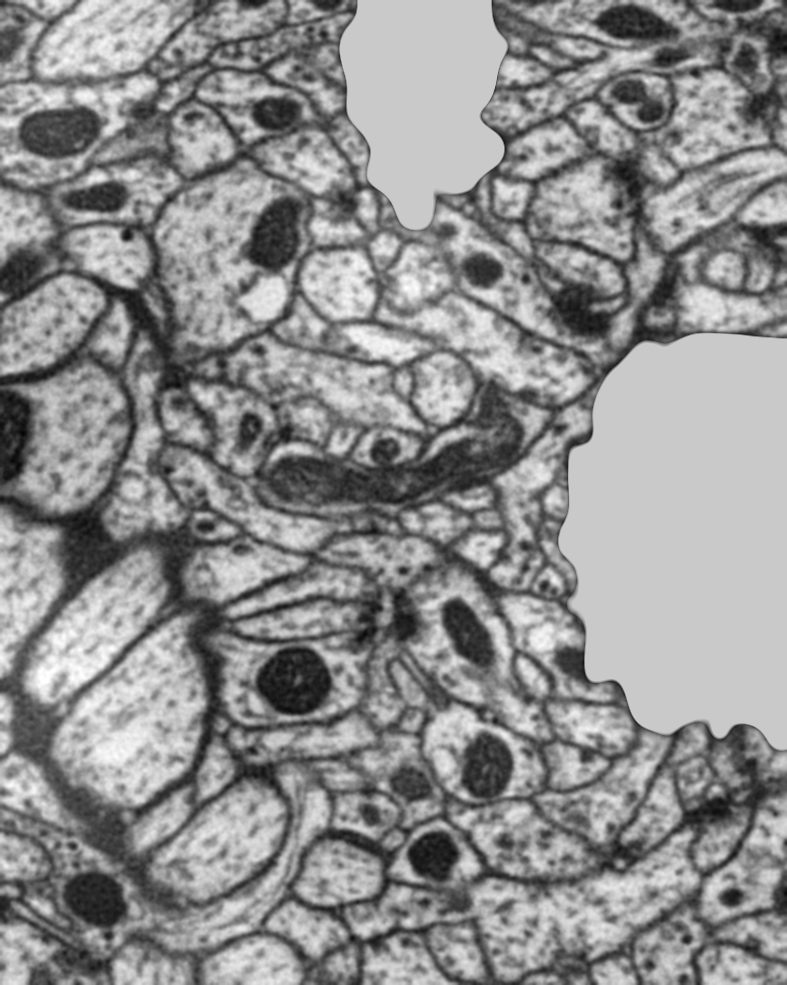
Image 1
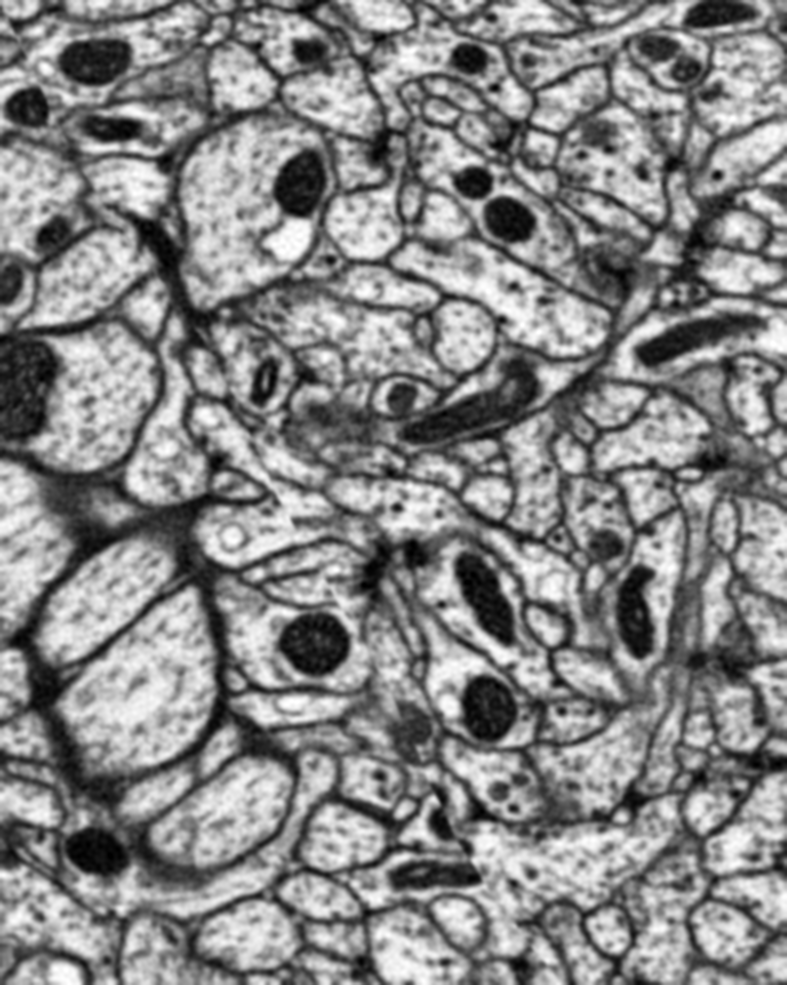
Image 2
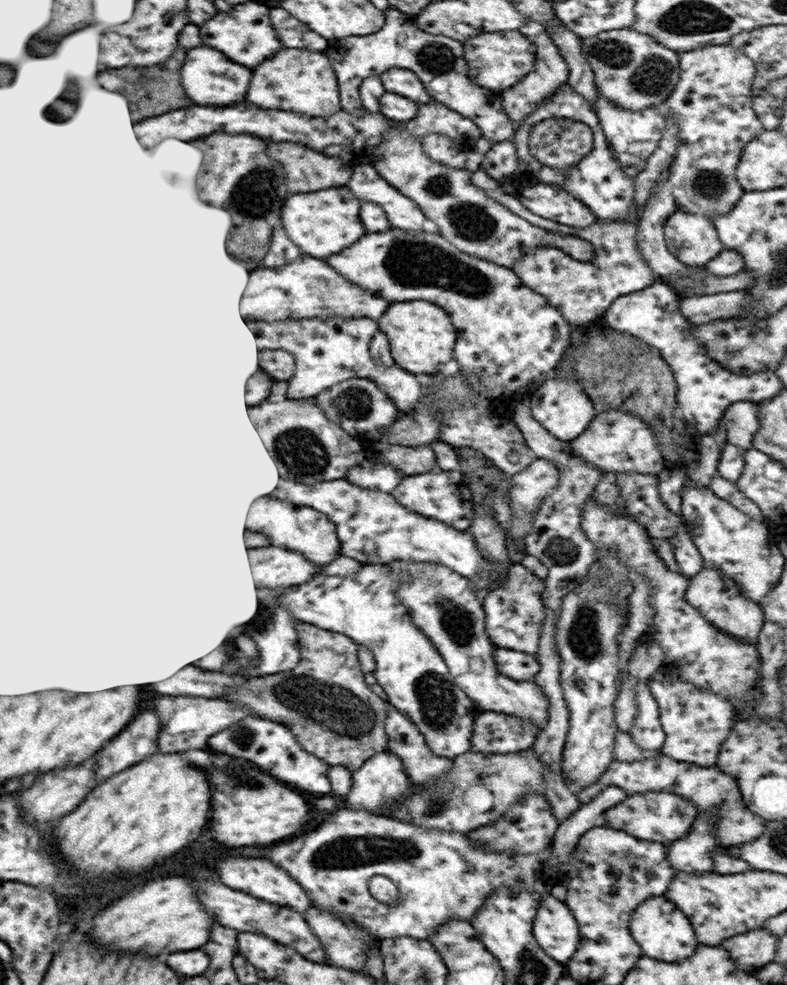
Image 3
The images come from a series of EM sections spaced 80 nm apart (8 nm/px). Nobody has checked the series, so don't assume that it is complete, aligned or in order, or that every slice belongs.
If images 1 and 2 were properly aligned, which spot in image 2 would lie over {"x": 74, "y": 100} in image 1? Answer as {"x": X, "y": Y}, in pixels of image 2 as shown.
{"x": 112, "y": 30}

